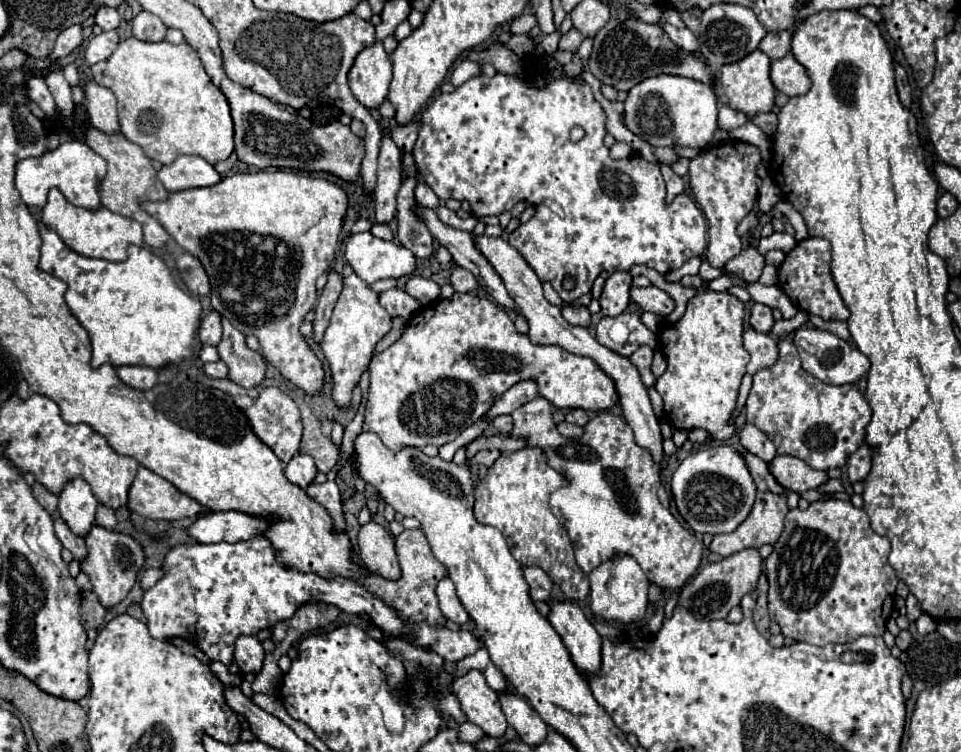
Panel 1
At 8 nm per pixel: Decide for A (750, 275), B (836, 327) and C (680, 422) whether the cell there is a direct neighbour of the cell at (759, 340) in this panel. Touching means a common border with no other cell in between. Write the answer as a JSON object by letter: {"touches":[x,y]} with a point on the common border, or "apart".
{"A":"apart","B":"apart","C":{"touches":[745,349]}}

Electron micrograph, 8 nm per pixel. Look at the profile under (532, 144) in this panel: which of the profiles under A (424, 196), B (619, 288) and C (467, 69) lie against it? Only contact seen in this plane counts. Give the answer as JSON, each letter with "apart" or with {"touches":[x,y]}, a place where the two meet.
{"A":{"touches":[433,191]},"B":{"touches":[619,271]},"C":{"touches":[467,80]}}

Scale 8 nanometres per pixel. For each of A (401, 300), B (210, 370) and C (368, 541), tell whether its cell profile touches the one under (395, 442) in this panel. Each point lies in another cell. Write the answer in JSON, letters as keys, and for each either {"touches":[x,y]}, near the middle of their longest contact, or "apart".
{"A":{"touches":[415,314]},"B":"apart","C":"apart"}

